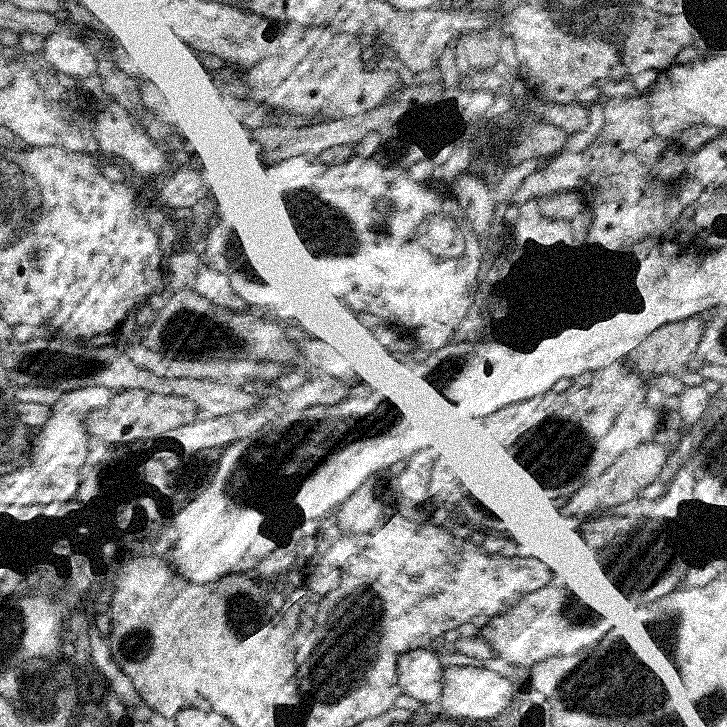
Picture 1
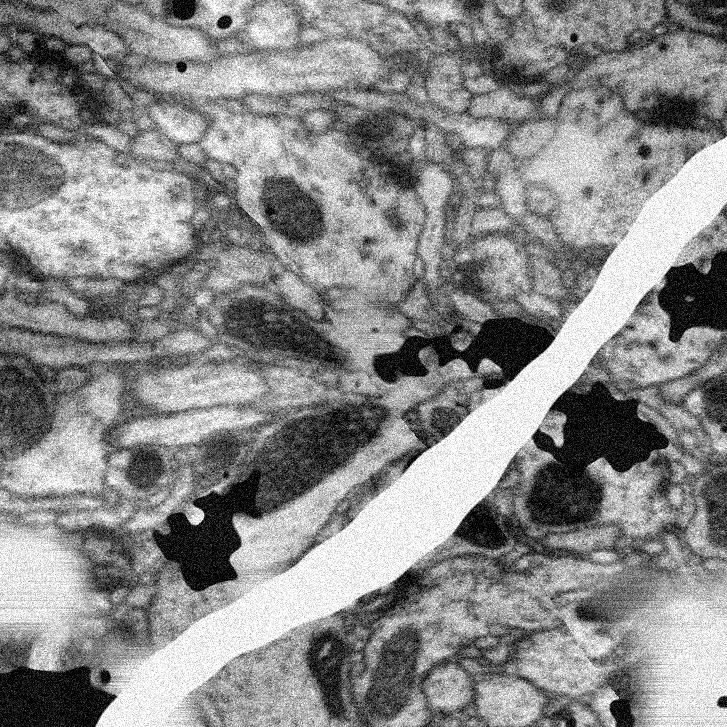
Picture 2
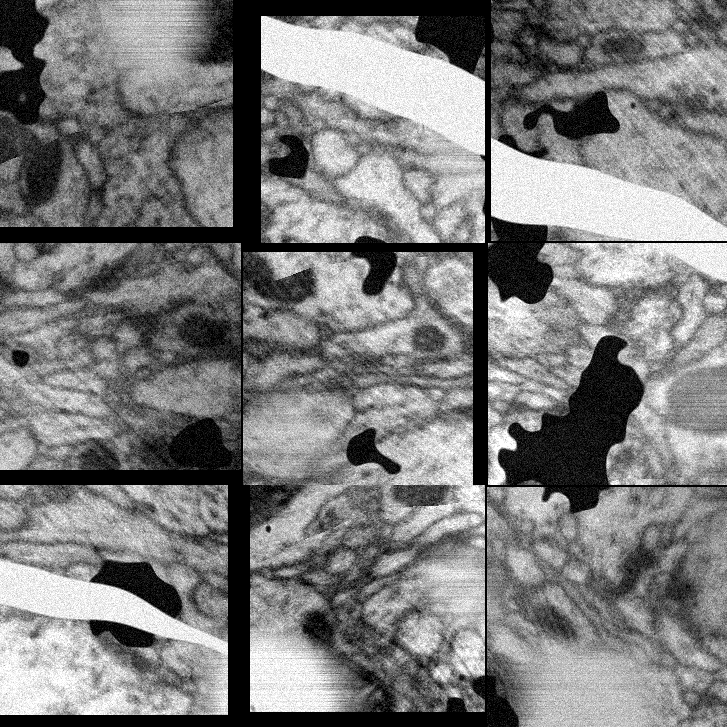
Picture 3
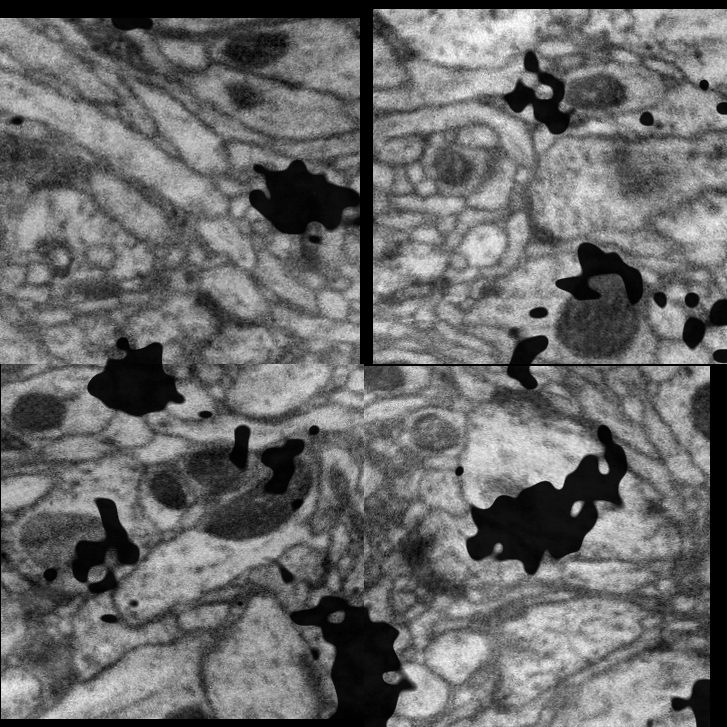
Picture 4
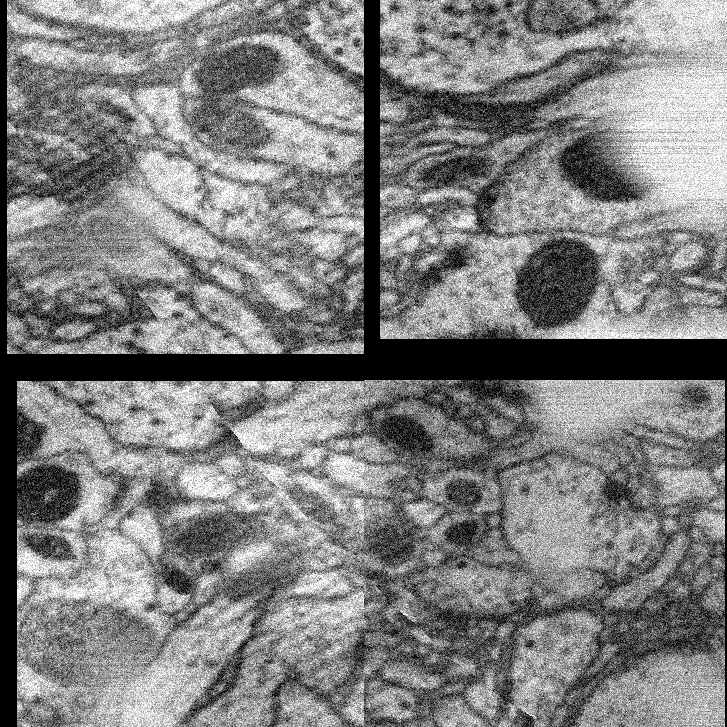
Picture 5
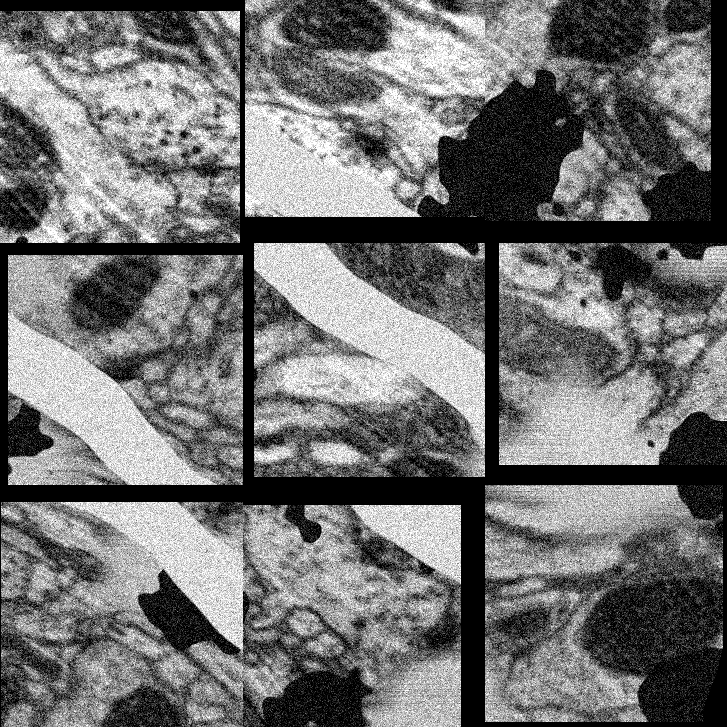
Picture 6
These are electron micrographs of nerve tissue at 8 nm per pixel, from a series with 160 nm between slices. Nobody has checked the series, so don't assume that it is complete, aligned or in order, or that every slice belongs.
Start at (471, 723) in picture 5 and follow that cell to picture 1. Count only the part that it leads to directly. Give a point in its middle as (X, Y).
(476, 693)

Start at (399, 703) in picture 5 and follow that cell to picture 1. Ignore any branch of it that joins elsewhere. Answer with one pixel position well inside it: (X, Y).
(421, 673)

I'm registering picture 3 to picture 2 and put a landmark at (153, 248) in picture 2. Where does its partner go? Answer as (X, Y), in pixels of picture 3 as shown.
(116, 266)

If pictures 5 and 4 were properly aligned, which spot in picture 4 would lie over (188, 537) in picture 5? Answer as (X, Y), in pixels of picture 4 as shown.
(189, 471)

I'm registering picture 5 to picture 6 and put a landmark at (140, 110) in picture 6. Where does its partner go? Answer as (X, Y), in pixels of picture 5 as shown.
(155, 392)

